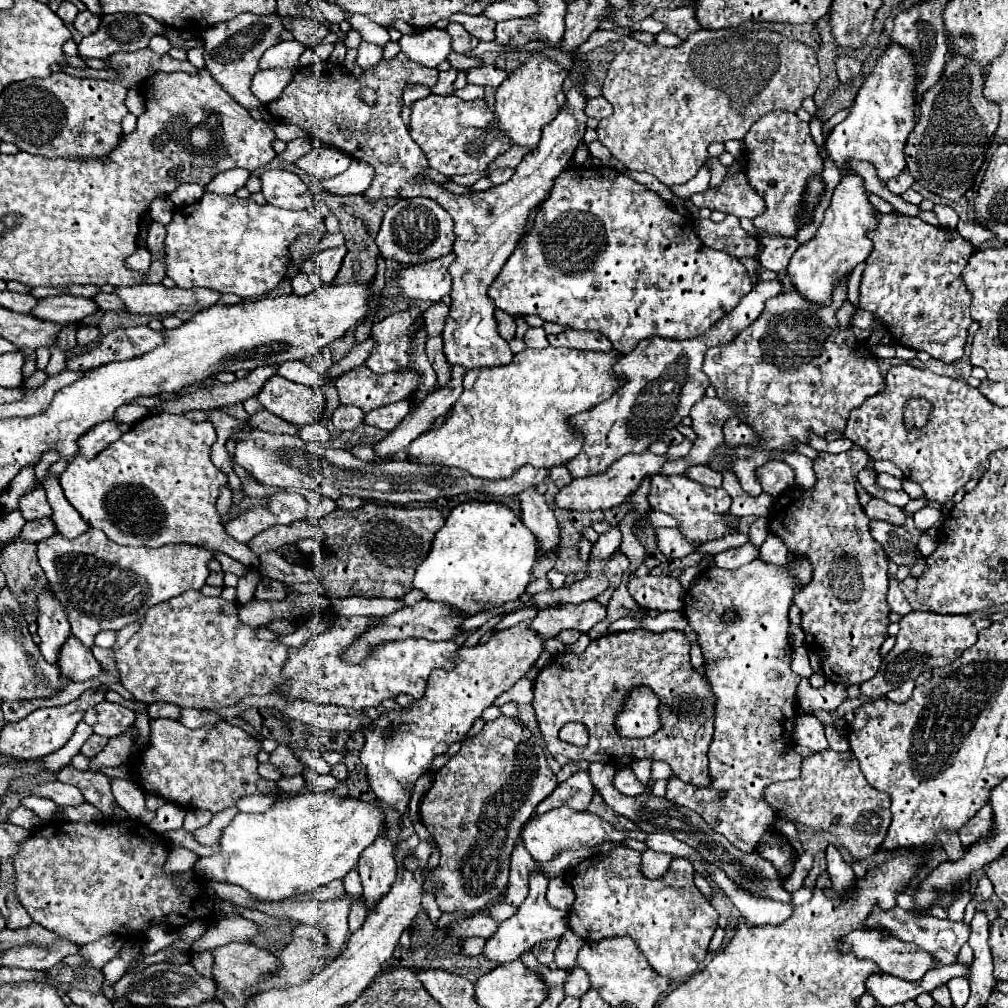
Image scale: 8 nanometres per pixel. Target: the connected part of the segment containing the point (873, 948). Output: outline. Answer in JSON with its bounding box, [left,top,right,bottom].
[838,928,932,982]

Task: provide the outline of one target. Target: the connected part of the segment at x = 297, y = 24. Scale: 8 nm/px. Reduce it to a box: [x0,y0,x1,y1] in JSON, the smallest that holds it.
[284,18,328,46]

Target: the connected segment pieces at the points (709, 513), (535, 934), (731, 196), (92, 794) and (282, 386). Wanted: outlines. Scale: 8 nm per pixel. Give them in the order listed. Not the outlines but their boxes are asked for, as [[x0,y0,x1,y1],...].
[[648,474,734,544],[484,876,568,964],[690,172,766,218],[58,766,116,818],[256,376,326,426]]

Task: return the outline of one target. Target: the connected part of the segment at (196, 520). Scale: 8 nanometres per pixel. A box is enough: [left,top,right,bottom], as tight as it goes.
[60,412,258,568]

